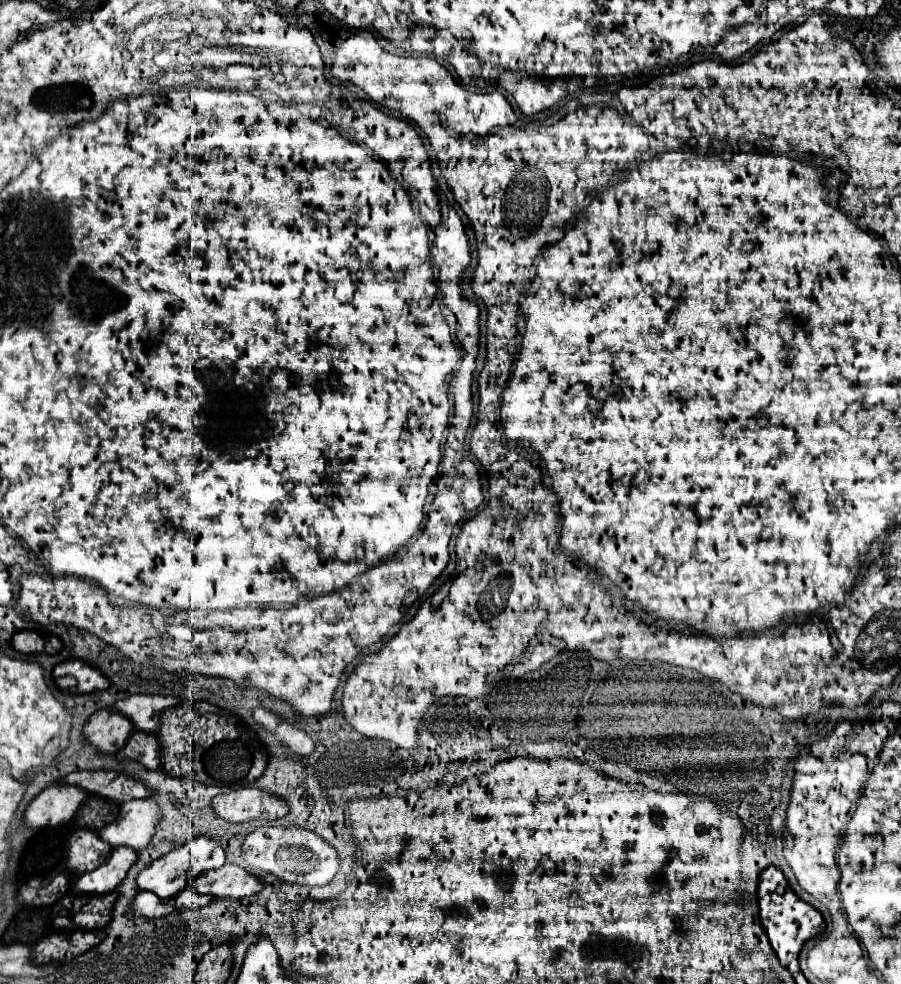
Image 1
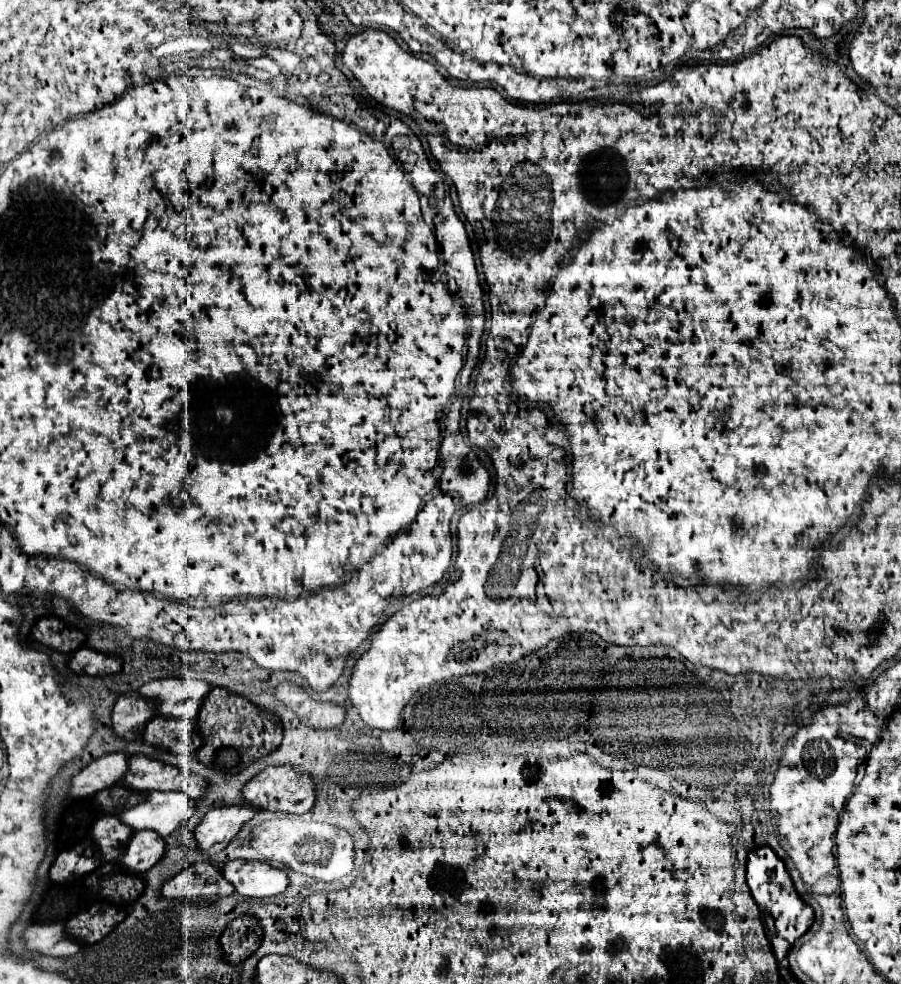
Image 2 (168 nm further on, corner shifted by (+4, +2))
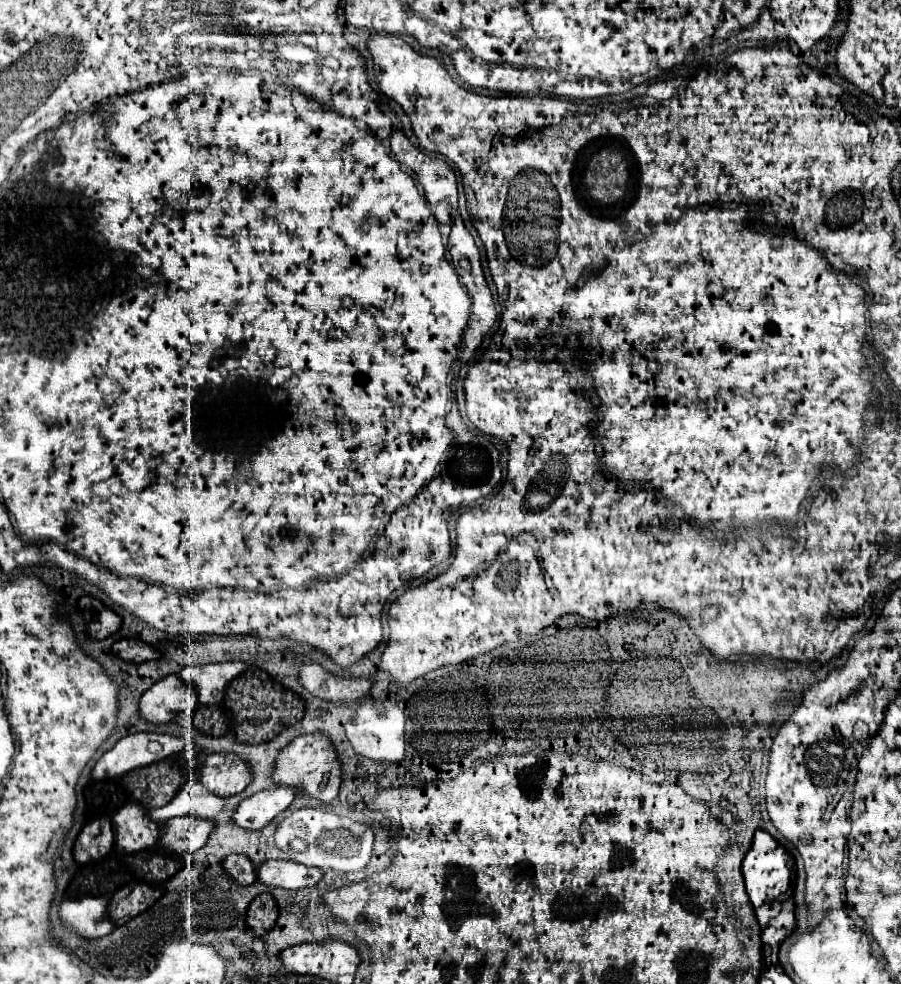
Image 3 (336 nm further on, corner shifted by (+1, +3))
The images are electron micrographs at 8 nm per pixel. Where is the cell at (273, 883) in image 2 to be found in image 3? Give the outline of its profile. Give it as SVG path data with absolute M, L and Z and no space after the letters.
M267 860L257 866L257 882L271 888L299 890L315 886L323 876L323 870L307 868L295 860Z

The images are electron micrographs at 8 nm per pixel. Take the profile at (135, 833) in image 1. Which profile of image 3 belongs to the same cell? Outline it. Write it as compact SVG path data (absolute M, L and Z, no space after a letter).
M187 782L177 792L177 796L161 808L149 810L149 818L163 824L175 816L195 816L195 818L213 818L225 804L225 798L207 792L199 782Z

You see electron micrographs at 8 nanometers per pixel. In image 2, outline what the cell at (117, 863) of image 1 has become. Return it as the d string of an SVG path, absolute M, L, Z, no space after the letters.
M136 831L118 863L134 873L146 873L164 857L164 847L166 843L156 831Z

